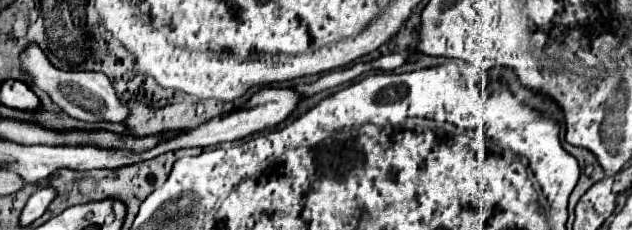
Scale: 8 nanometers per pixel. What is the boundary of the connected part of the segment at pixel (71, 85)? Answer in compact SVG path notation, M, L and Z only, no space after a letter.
M36 41L28 43L26 49L20 51L20 67L32 79L32 85L36 85L44 93L48 93L48 97L70 117L76 117L76 119L82 119L88 123L94 123L94 121L118 123L118 121L124 121L128 115L128 109L120 105L120 101L104 73L56 69Z

